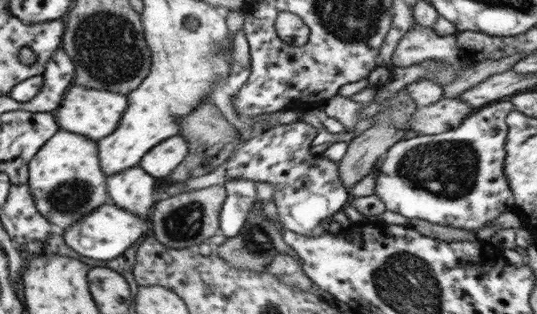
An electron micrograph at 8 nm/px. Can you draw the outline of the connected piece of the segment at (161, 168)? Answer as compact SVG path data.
M182 136L169 137L144 155L144 159L140 160L140 167L152 177L166 177L184 161L188 150L188 142Z

